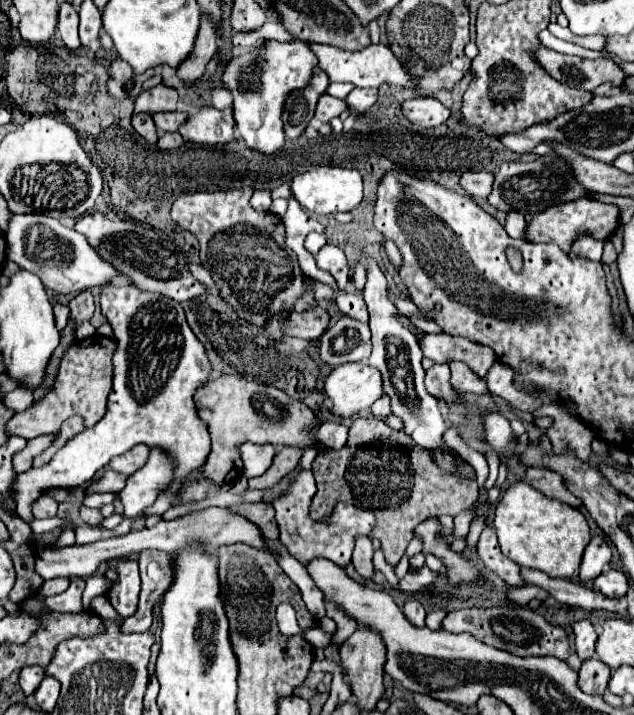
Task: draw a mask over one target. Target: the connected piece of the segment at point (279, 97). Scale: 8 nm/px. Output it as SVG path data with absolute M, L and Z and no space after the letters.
M269 39L263 45L257 45L253 51L229 59L221 75L221 85L233 95L233 117L237 131L245 139L247 147L261 153L277 153L283 147L285 133L281 115L285 99L289 93L309 87L317 63L319 61L313 55L309 43L301 39L287 43Z

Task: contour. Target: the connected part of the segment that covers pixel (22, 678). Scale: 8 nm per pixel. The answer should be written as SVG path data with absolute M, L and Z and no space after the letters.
M37 665L23 667L21 675L19 675L19 685L21 685L23 693L25 695L33 695L35 689L41 685L43 677L45 677L45 669L43 667L37 667Z

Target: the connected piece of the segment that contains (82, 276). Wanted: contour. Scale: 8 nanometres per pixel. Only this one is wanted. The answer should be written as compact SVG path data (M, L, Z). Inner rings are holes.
M13 215L7 231L7 259L15 261L21 269L33 271L41 279L41 283L55 293L81 293L97 285L107 285L113 277L119 275L119 271L109 261L105 261L81 233L77 233L75 229L63 227L57 219L49 219L43 215ZM35 225L41 229L39 247L29 251L27 237L29 237L29 229ZM59 239L69 243L69 253L71 253L69 261L57 261L53 259L53 253L49 253L51 245L57 243Z

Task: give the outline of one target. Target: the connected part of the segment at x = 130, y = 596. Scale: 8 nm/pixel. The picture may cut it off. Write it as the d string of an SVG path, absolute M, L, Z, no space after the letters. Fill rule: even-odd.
M131 557L117 559L117 575L119 579L107 591L107 599L113 605L113 609L125 619L125 613L133 613L139 601L141 579L139 579L137 559Z

